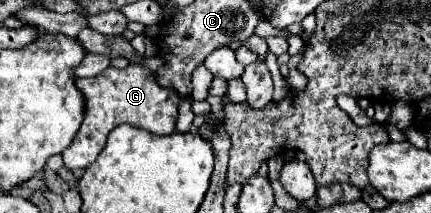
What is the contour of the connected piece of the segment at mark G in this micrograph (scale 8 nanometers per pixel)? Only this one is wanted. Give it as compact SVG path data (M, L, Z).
M131 62L123 70L107 68L93 78L79 78L77 88L85 94L87 104L85 104L85 120L79 132L75 134L73 142L61 152L63 162L69 170L87 168L89 164L93 164L99 152L103 150L109 132L121 124L145 128L161 136L175 132L181 96L177 96L173 88L161 88L157 84L157 76L153 76L153 72L141 64Z

